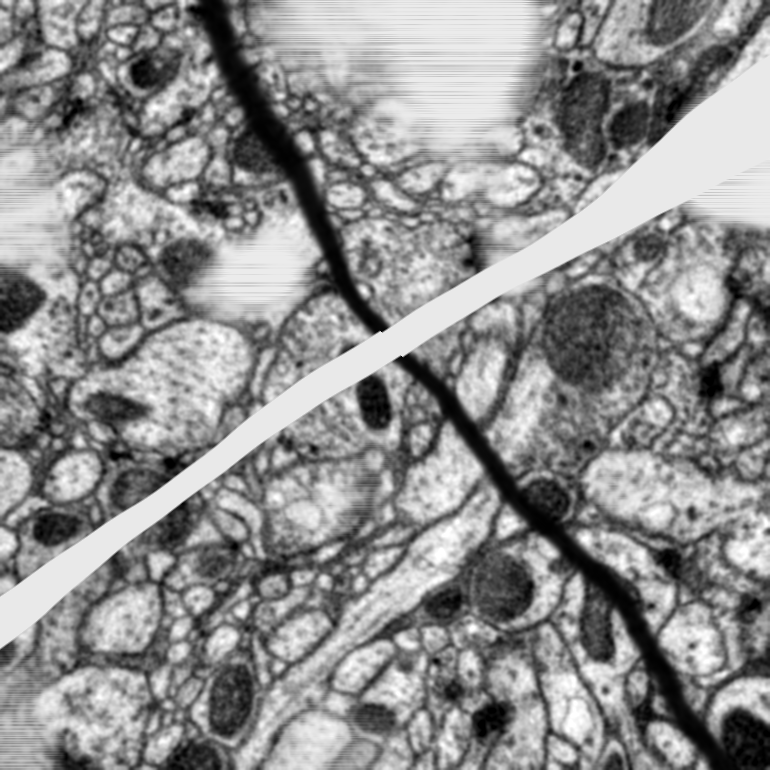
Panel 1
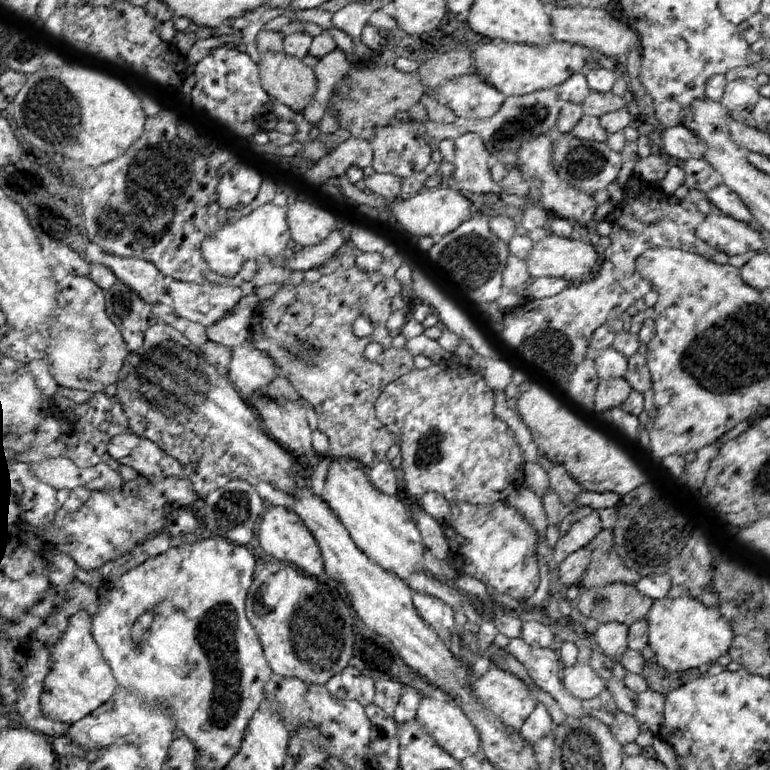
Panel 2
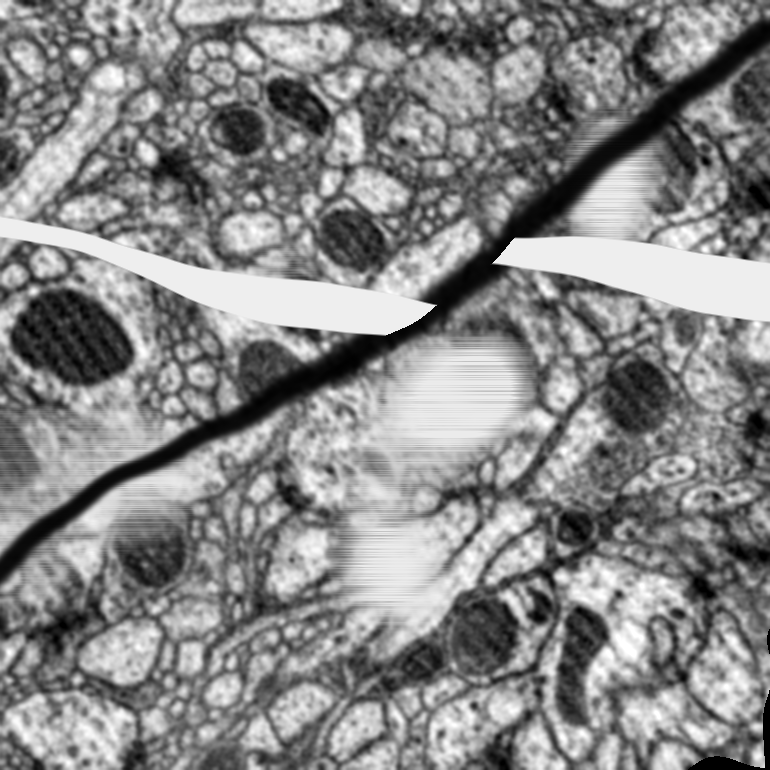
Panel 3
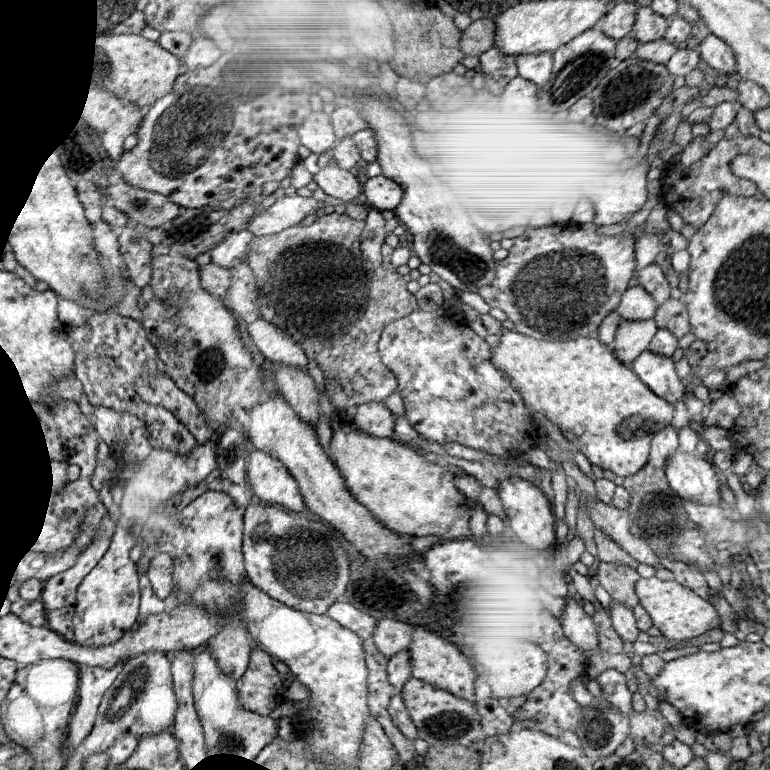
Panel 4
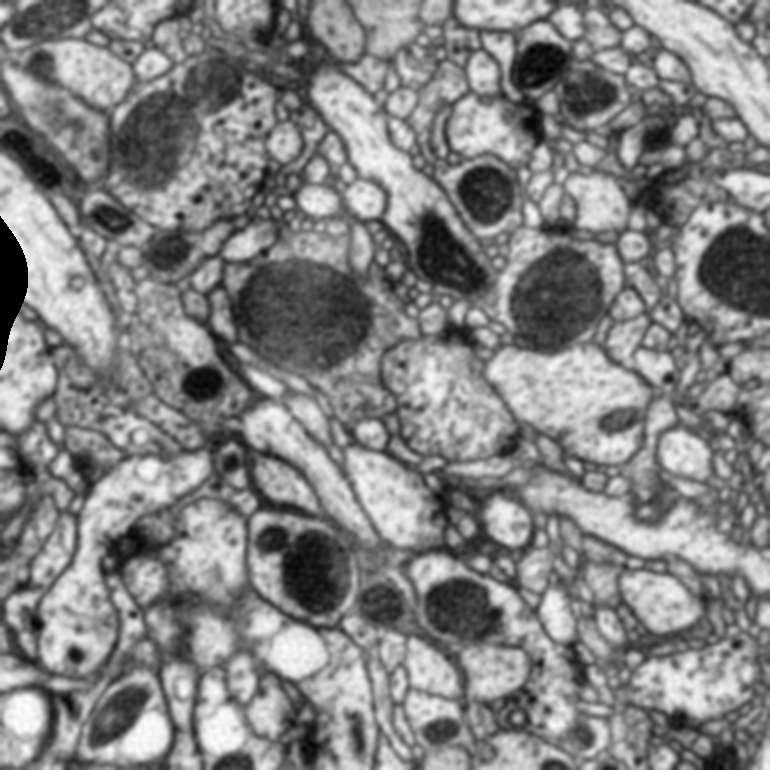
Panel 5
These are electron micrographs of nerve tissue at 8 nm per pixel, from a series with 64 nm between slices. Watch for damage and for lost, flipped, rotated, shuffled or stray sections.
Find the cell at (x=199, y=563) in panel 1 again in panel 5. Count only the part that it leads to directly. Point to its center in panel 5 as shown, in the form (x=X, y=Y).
(x=603, y=579)

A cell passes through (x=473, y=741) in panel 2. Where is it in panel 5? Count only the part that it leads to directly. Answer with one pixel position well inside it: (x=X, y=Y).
(x=428, y=671)

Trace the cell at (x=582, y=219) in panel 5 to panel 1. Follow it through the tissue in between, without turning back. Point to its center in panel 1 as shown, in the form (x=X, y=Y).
(x=184, y=161)

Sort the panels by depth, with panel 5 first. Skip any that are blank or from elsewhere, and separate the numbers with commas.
5, 4, 3, 2, 1

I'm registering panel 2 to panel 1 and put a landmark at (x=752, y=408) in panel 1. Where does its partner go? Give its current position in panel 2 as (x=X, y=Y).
(x=31, y=452)

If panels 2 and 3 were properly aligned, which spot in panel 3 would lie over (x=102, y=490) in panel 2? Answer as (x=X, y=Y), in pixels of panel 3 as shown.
(x=705, y=504)

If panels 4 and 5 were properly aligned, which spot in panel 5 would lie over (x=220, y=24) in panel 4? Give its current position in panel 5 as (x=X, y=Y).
(x=174, y=35)

